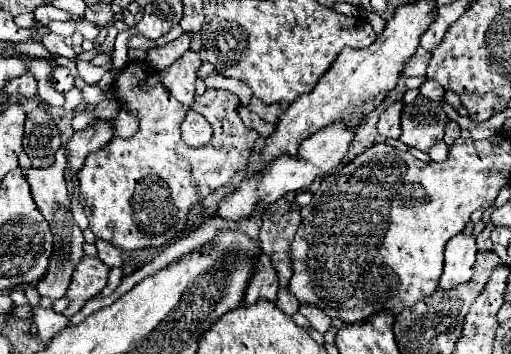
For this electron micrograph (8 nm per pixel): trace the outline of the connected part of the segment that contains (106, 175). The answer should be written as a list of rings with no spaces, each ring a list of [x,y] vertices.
[[[130,61],[116,77],[112,85],[112,97],[138,119],[138,133],[130,139],[114,137],[106,147],[90,153],[86,157],[84,167],[78,171],[80,181],[80,201],[84,205],[84,213],[90,221],[90,229],[98,239],[112,243],[118,249],[146,249],[160,247],[170,243],[184,229],[188,221],[188,213],[196,203],[200,203],[206,195],[226,185],[240,169],[246,167],[254,141],[258,133],[248,129],[236,113],[238,97],[230,91],[222,89],[206,89],[206,93],[198,95],[192,109],[208,119],[214,129],[212,141],[202,149],[190,149],[180,139],[180,123],[186,117],[186,107],[182,107],[162,85],[160,73],[146,61]]]

